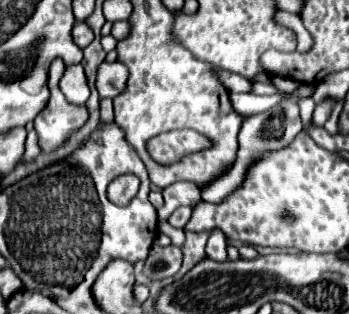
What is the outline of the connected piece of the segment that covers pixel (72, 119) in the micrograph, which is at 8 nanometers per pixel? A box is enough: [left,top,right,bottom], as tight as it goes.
[34,58,88,154]

